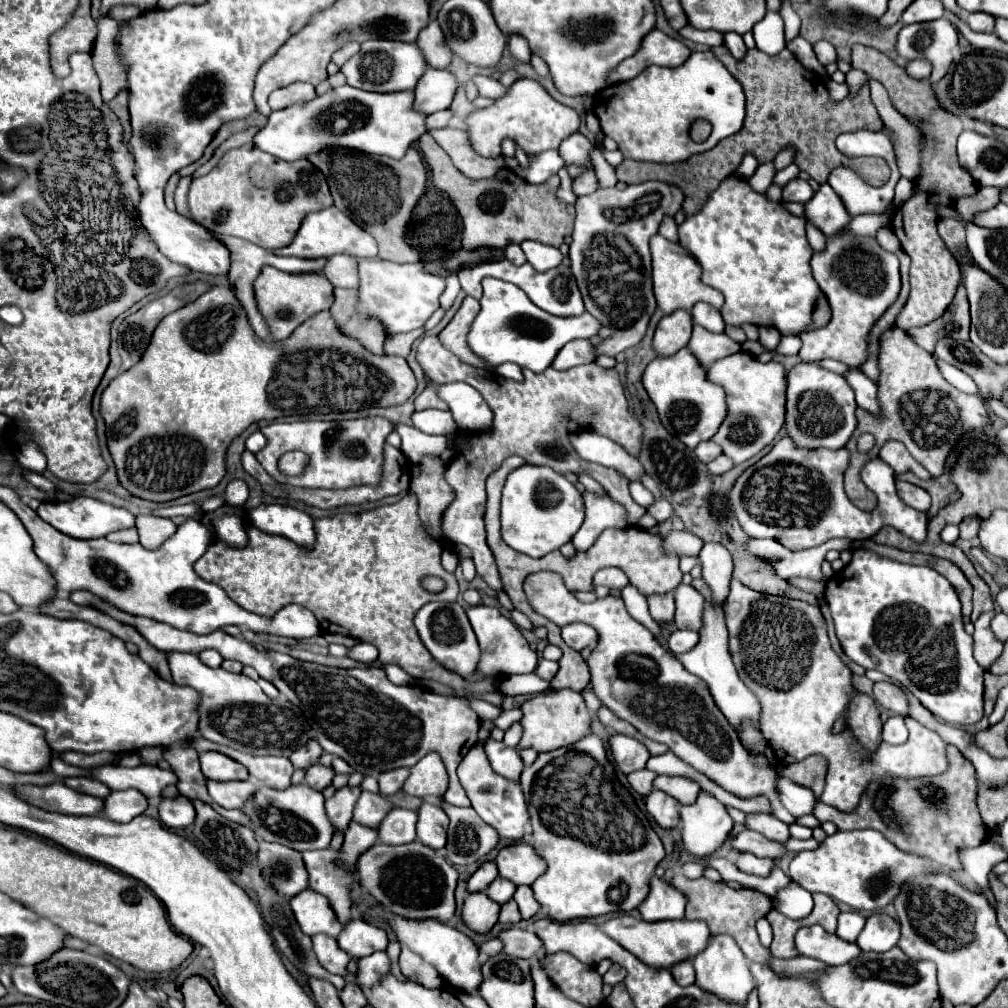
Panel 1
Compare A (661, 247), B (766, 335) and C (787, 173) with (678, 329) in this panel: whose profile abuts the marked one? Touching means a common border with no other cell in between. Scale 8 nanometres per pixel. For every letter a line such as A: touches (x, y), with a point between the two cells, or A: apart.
A: touches (677, 310)
B: apart
C: apart

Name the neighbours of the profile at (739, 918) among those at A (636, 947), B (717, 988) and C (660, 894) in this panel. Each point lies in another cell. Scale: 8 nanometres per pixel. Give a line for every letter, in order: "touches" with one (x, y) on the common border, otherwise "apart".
A: touches (700, 919)
B: touches (736, 943)
C: touches (682, 893)

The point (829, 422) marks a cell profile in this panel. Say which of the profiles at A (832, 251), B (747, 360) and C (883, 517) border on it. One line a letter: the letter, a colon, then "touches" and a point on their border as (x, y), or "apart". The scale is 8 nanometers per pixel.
A: touches (810, 361)
B: touches (785, 400)
C: touches (810, 448)

